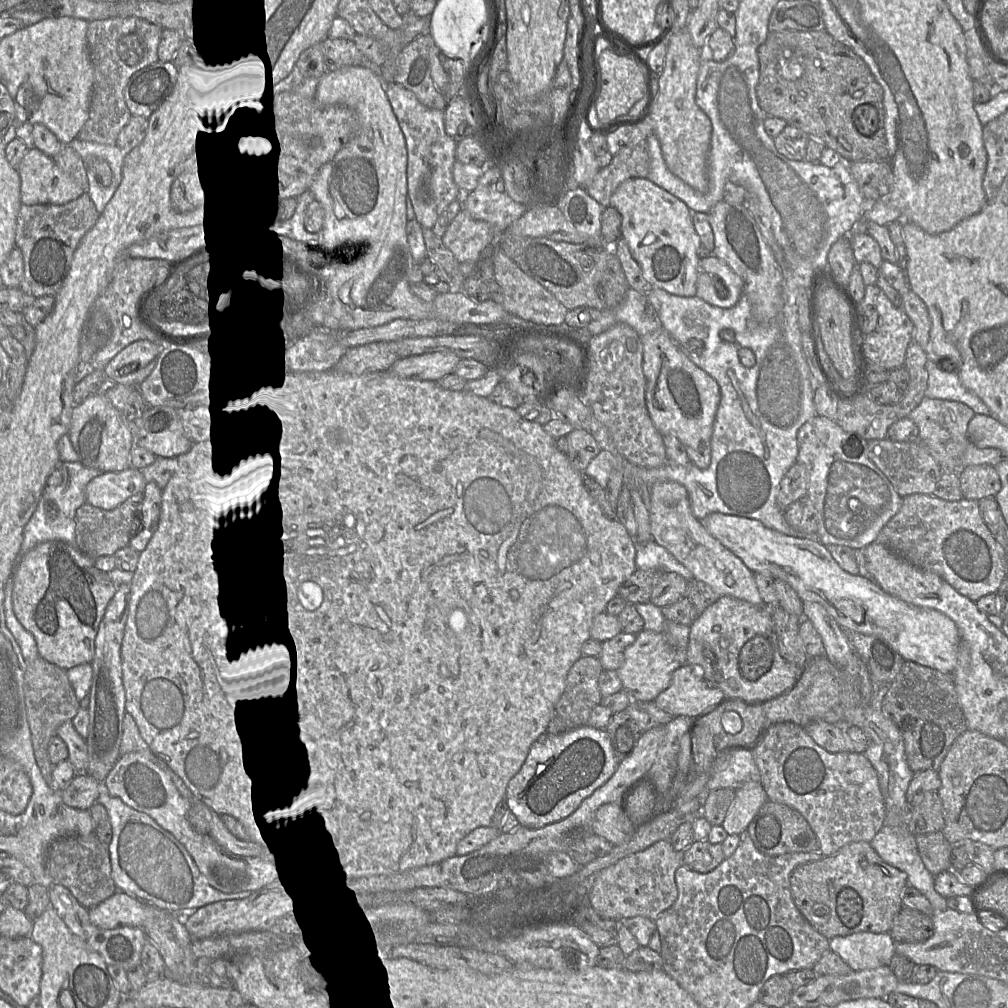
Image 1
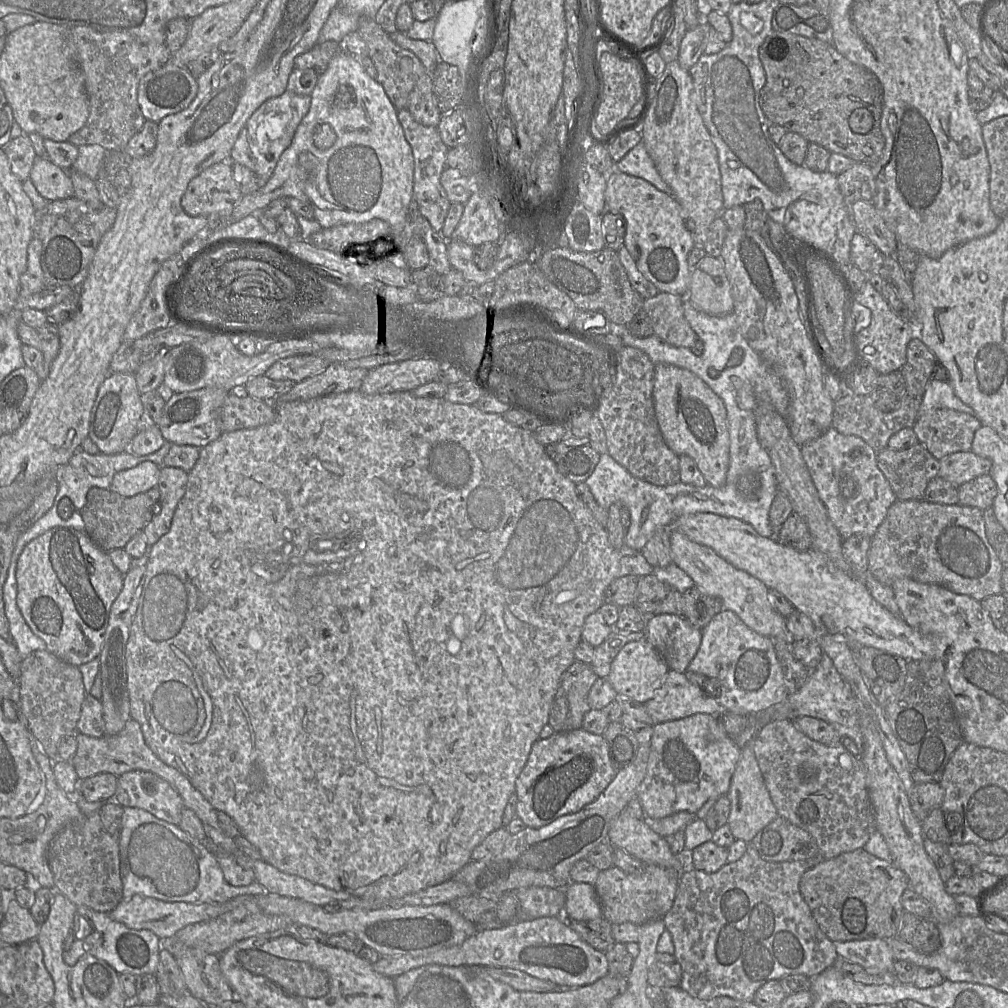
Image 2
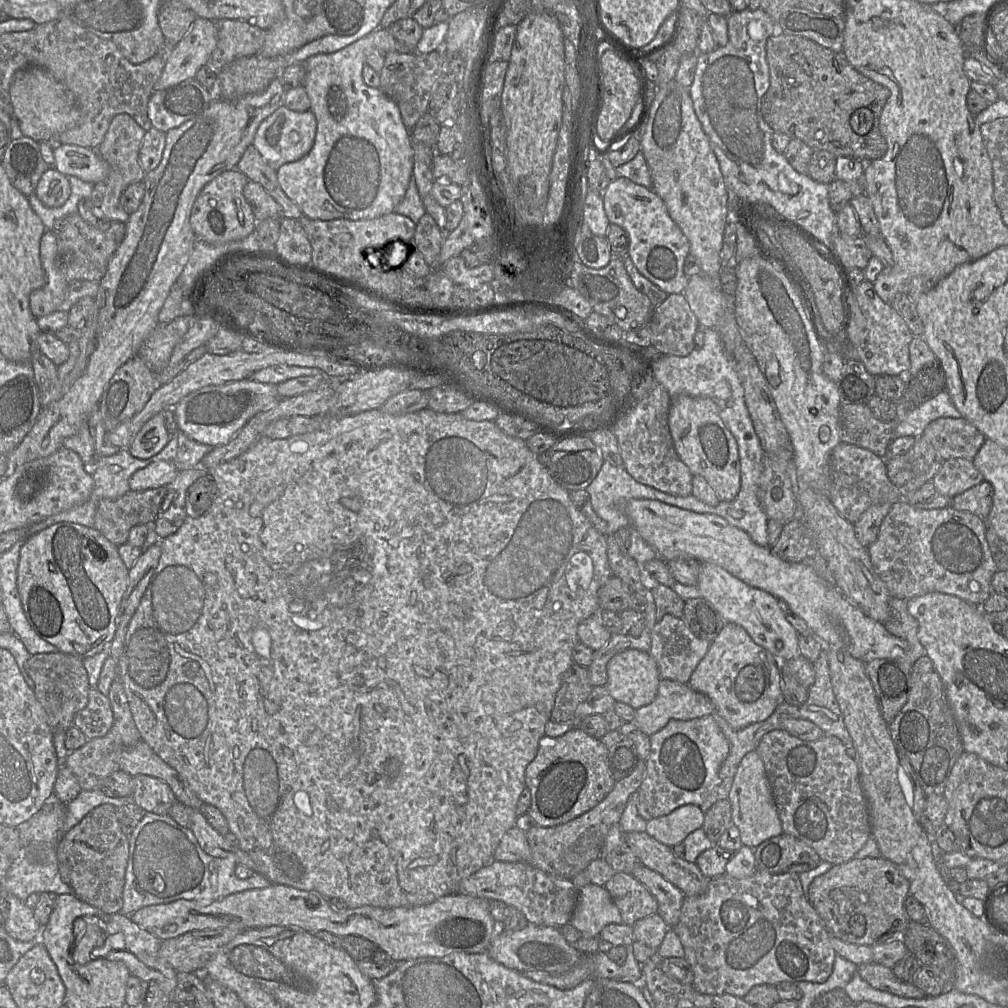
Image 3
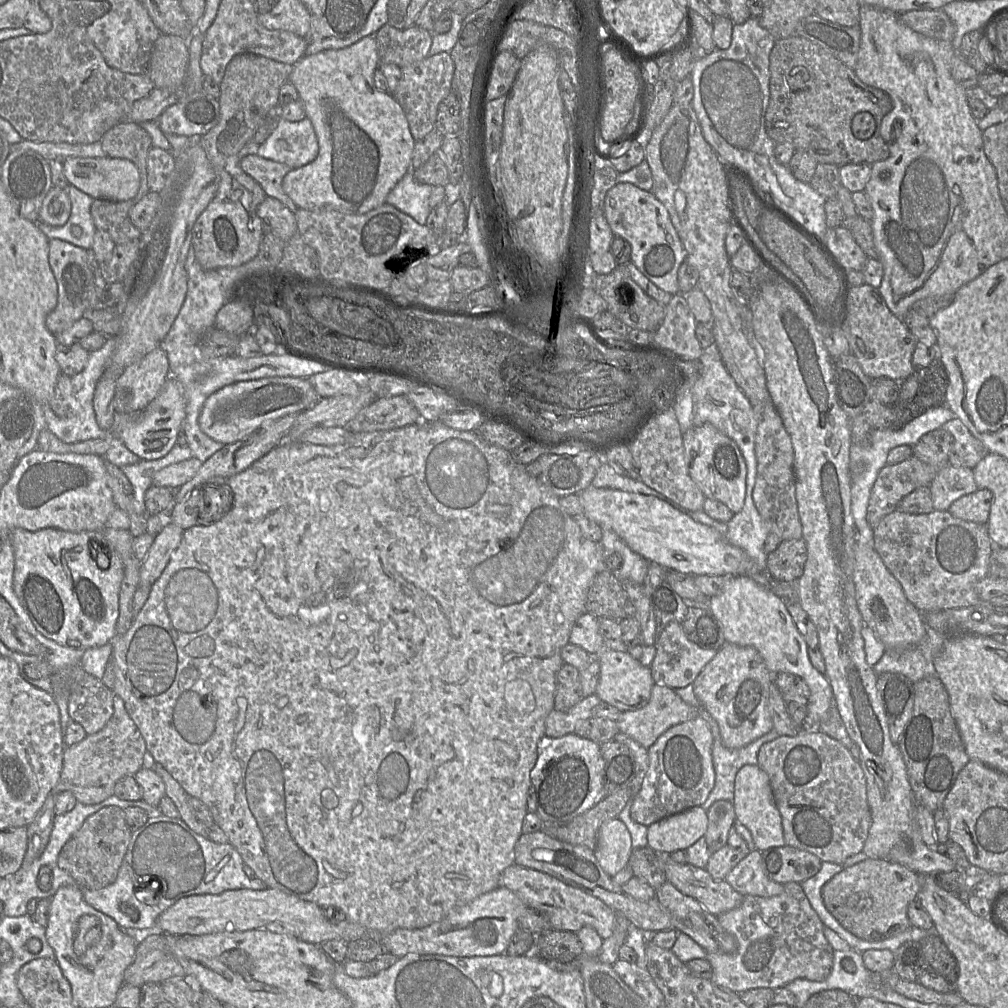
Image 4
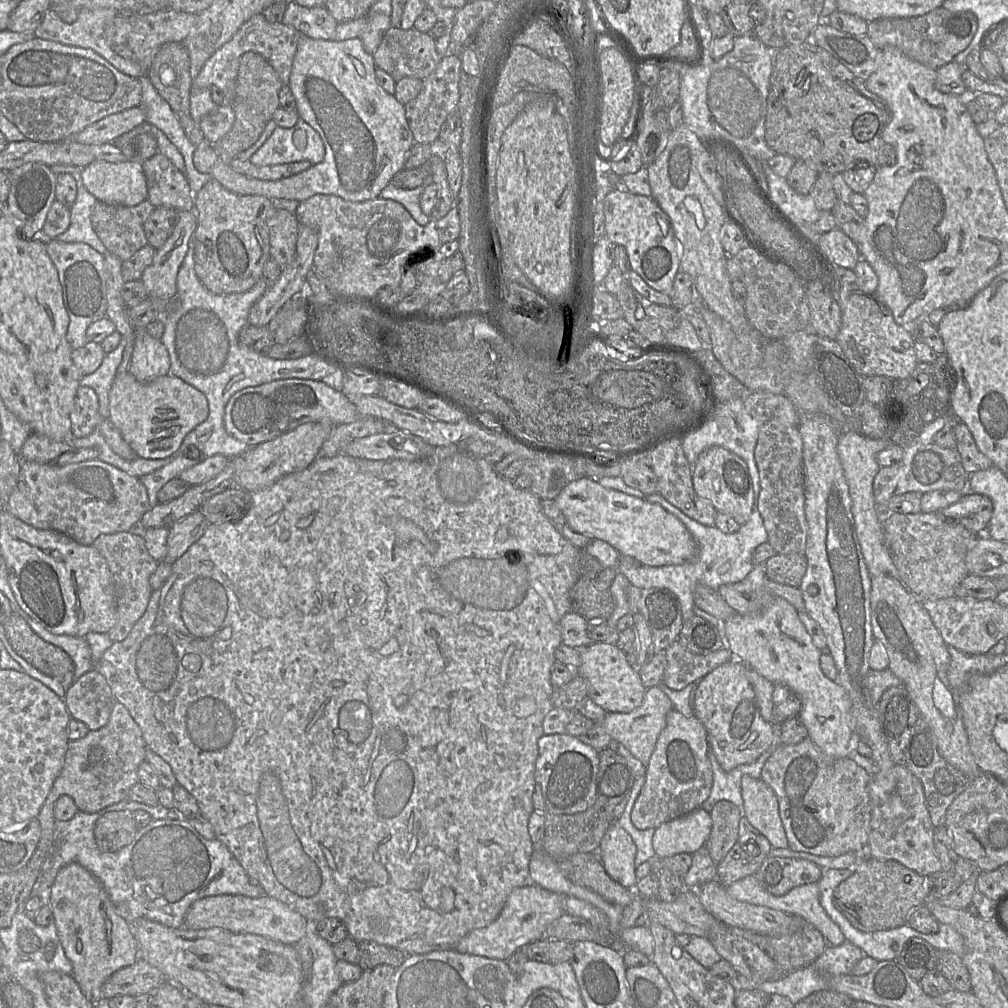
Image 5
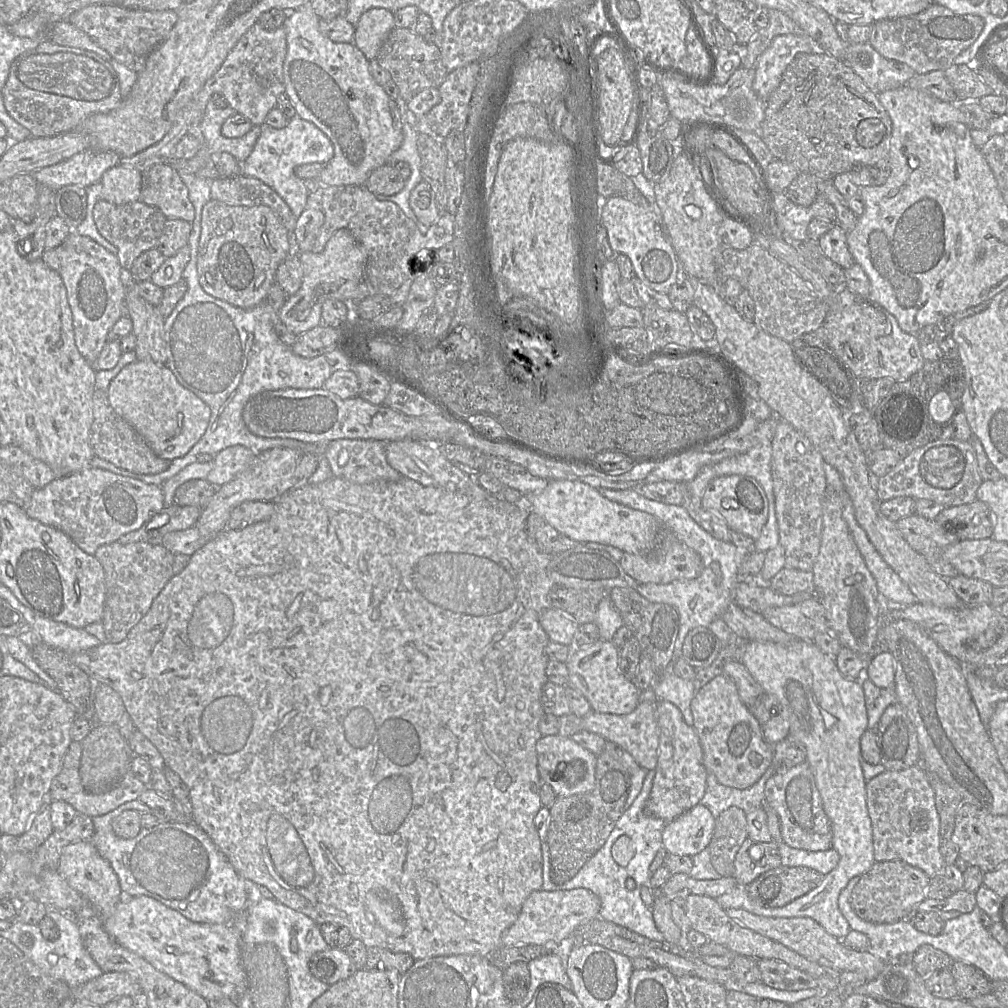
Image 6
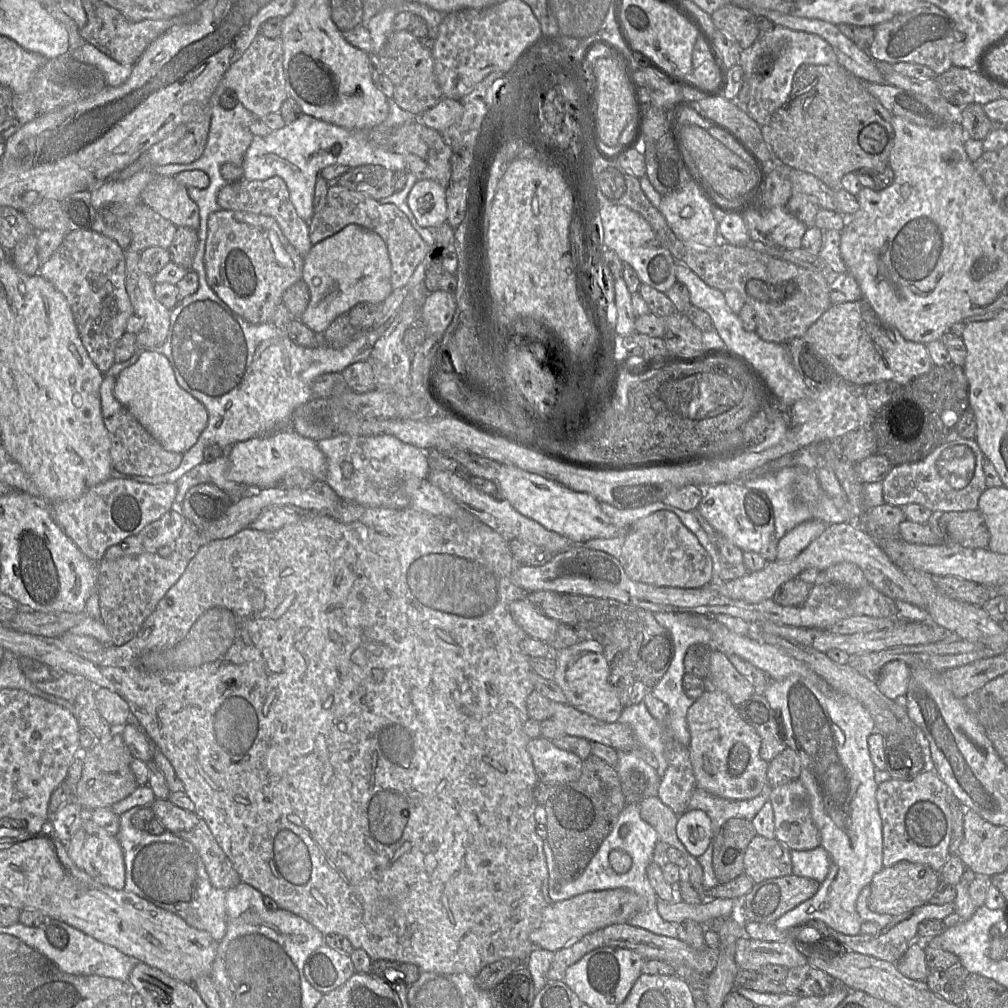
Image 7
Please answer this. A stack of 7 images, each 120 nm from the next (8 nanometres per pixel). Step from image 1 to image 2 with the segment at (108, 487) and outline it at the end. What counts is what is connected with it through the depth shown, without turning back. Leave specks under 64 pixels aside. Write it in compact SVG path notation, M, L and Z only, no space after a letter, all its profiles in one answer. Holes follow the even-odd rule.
M143 461L133 468L117 472L110 490L125 497L133 497L157 487L161 466L151 461Z

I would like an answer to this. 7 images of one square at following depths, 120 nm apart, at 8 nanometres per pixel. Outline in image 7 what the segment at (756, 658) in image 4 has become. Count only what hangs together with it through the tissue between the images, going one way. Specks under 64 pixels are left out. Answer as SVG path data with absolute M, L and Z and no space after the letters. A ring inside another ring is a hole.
M709 688L687 713L689 752L696 788L730 800L756 797L767 784L768 762L759 755L760 737L742 720L736 706L718 689Z

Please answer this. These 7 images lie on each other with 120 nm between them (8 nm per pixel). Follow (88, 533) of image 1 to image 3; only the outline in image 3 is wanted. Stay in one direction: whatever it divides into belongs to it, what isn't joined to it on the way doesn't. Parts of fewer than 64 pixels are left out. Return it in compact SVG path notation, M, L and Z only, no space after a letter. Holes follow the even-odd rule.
M167 487L130 490L115 499L102 499L95 512L94 528L116 546L126 544L132 527L157 519L167 492Z

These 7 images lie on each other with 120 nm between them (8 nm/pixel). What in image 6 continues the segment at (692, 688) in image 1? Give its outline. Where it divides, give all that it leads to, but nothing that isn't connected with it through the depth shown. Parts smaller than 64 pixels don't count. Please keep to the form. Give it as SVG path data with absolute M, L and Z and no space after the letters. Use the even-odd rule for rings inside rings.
M644 701L625 715L591 712L582 717L583 730L595 733L626 750L641 768L654 770L657 765L659 730L656 718L656 702Z

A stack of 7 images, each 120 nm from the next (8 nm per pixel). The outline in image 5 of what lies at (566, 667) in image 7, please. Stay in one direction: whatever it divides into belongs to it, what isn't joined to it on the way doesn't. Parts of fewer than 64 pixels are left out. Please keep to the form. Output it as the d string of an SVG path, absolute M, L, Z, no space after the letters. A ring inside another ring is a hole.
M590 643L580 650L580 658L580 666L574 671L586 681L588 697L606 712L628 713L642 704L646 688L638 667L627 662L616 644Z

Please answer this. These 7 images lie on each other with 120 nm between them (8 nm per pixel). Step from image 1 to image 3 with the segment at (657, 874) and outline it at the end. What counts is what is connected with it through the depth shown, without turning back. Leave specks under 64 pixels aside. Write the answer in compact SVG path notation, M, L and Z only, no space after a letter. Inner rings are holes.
M616 872L604 888L619 909L622 923L626 925L632 926L636 921L658 911L655 897L631 874Z

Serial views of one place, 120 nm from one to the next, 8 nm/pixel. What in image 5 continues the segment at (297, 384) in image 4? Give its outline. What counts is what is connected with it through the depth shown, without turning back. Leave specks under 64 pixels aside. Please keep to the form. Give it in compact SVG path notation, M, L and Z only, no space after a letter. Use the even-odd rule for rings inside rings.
M289 378L274 380L236 392L227 402L224 427L228 434L254 447L307 422L348 424L362 417L345 394L322 381Z

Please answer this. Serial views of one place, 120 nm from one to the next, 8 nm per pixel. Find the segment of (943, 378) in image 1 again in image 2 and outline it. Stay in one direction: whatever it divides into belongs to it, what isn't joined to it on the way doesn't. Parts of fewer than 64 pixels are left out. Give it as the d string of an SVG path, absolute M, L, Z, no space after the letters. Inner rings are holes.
M950 377L950 383L945 382L945 381L940 381L931 378L928 383L926 384L926 389L925 393L923 396L922 403L920 405L919 411L918 411L918 418L920 416L923 416L927 414L928 412L935 411L937 409L942 409L942 408L949 408L949 409L954 409L958 410L961 412L965 412L970 415L976 415L975 411L973 408L965 404L954 392L953 387L951 385L951 377Z

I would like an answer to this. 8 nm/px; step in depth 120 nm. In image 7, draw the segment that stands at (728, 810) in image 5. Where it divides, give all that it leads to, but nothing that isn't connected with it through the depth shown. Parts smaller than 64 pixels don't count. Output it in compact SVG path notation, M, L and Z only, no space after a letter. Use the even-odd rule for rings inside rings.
M730 818L721 826L712 854L712 868L719 884L744 874L744 854L755 835L751 822L744 818Z

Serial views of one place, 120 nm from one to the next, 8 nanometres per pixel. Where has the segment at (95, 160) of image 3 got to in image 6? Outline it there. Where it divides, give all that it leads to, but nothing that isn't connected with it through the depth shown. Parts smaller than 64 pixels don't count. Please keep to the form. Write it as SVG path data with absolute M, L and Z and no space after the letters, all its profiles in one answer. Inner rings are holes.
M116 166L107 170L101 180L102 200L124 205L140 200L142 171L134 167Z

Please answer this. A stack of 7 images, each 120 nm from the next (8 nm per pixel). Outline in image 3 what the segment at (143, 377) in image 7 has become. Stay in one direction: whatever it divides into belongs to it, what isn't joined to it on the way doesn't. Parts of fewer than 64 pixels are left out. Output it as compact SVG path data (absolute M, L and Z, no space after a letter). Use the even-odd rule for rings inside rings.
M160 412L143 425L127 450L136 458L148 459L158 454L169 440L165 416Z

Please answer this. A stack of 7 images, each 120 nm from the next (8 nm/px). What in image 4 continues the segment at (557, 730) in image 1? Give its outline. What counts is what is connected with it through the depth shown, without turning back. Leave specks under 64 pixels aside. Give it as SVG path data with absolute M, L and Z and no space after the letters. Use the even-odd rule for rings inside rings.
M564 663L556 675L554 710L566 711L582 699L580 671Z

